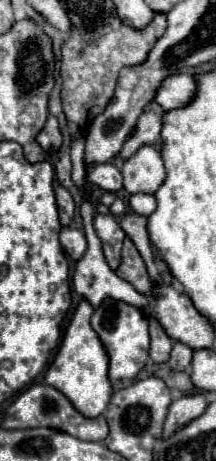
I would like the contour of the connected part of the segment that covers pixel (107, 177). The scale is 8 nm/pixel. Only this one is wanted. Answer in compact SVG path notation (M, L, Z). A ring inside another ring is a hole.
M101 163L101 165L93 165L89 171L87 171L87 179L105 189L105 191L111 191L111 193L117 193L119 189L123 189L123 177L121 177L121 171L113 165L113 163Z

